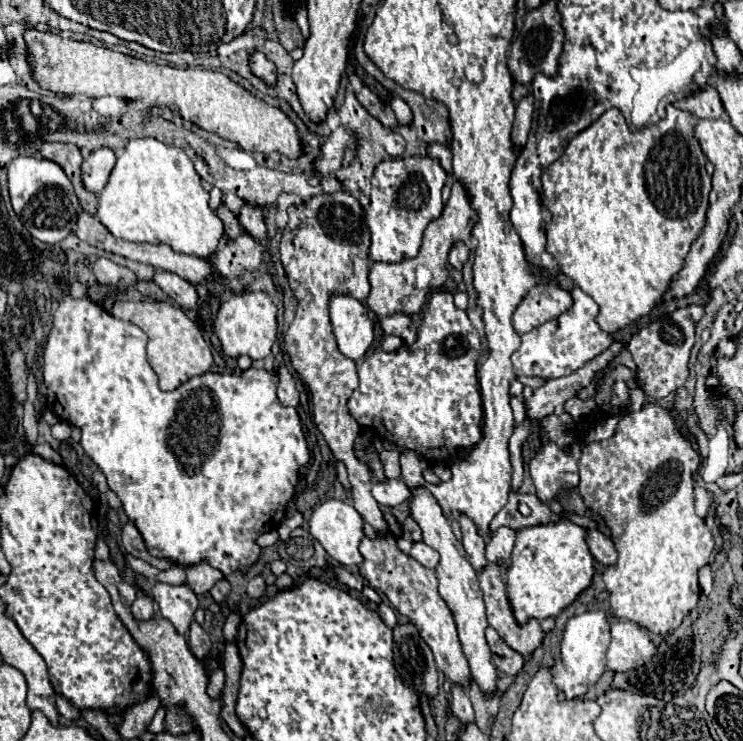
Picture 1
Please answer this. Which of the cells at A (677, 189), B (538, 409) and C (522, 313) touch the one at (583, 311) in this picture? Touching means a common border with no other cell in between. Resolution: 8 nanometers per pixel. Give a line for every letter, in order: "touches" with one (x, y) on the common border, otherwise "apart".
A: touches (598, 308)
B: touches (582, 365)
C: touches (552, 319)

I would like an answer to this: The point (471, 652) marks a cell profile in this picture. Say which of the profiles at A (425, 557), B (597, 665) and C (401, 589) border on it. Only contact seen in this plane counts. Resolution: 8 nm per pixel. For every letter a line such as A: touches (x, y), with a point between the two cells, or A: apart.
A: touches (435, 551)
B: apart
C: touches (454, 622)

